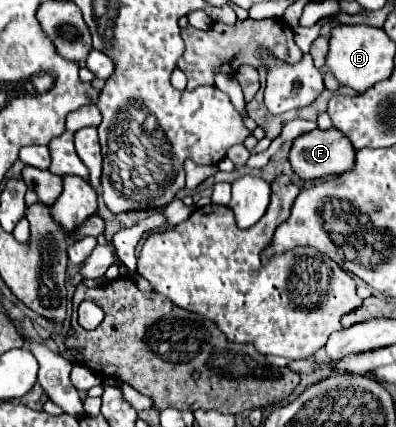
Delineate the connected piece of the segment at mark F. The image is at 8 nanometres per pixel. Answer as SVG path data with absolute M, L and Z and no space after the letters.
M330 128L330 130L312 130L312 132L302 134L294 140L288 160L290 160L292 170L302 180L318 180L318 178L344 174L344 172L352 170L352 166L356 162L356 150L348 142L348 138L344 134L340 134L338 130L334 130L334 128Z

